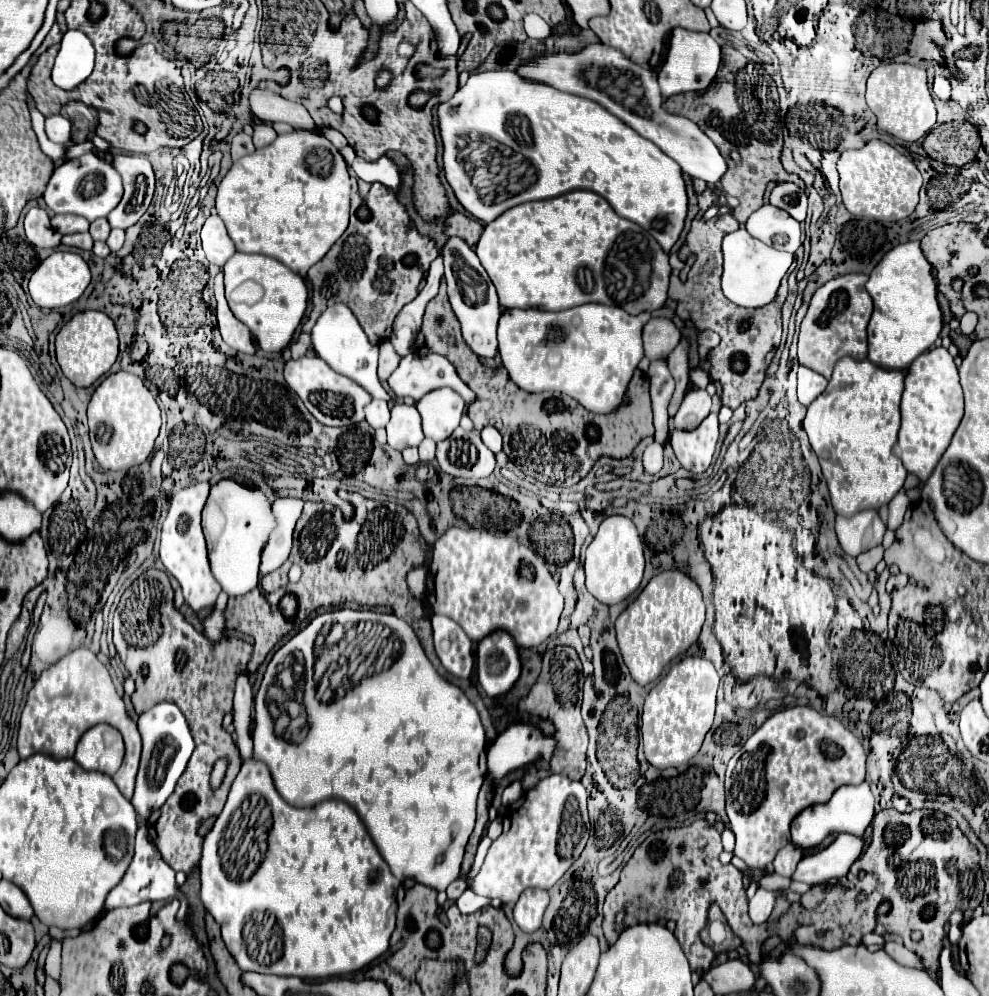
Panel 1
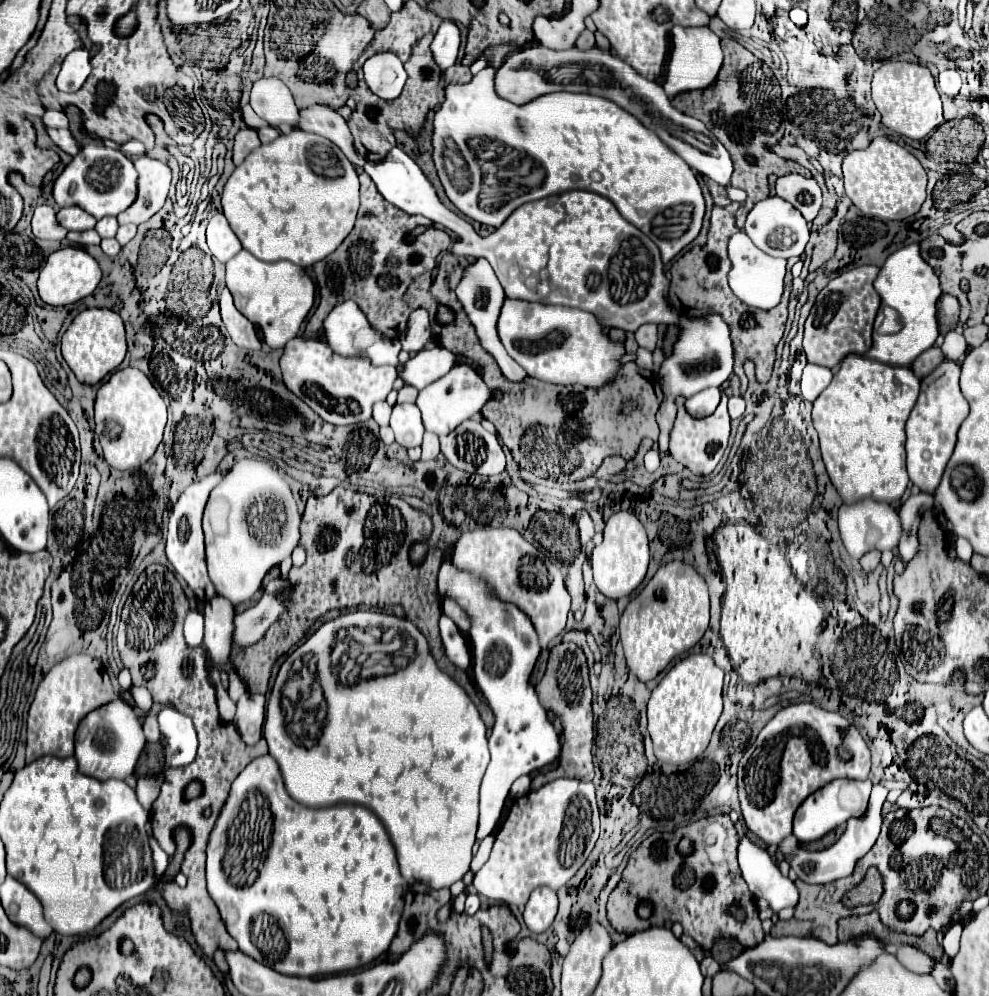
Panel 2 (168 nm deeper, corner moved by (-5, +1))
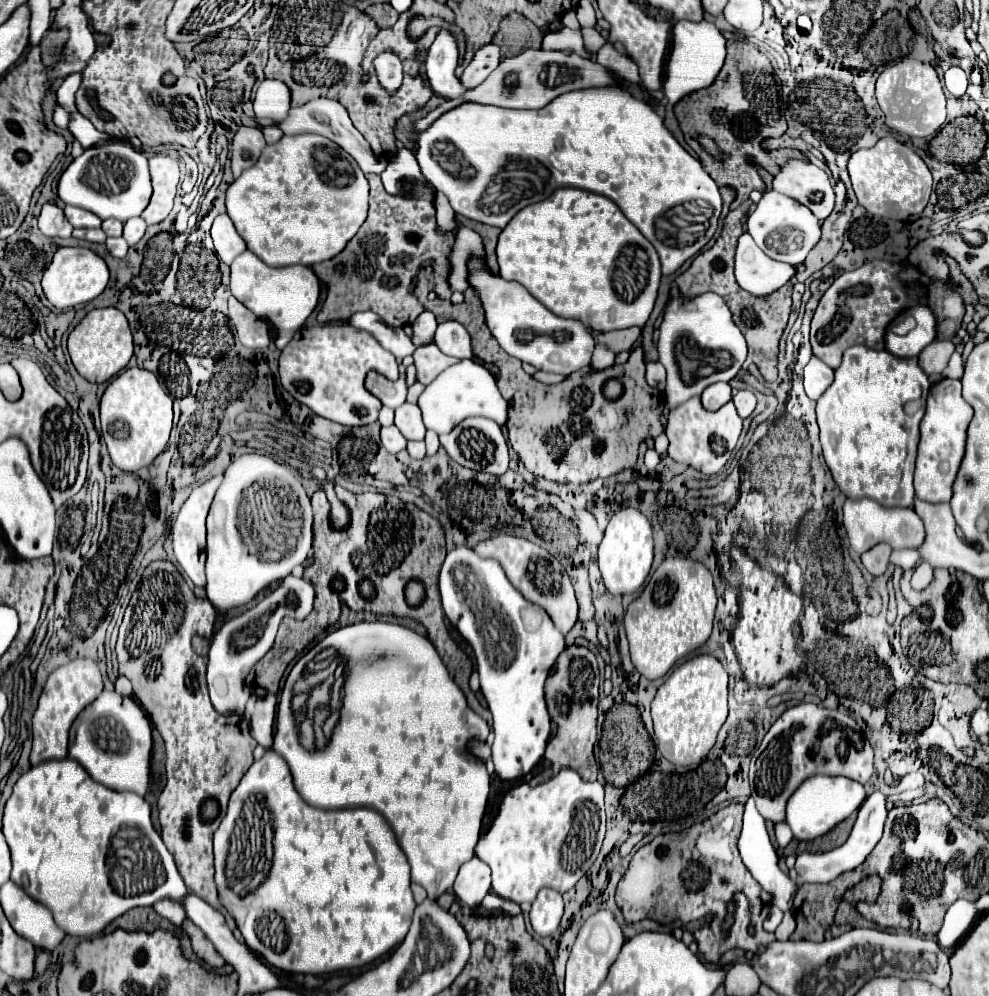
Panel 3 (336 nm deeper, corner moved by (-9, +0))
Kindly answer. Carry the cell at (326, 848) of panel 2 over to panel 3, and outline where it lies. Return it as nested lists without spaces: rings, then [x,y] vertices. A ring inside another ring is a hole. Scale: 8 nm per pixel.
[[[254,695],[246,707],[246,711],[250,713],[250,733],[258,741],[258,745],[266,747],[266,753],[260,761],[252,763],[252,767],[242,777],[240,785],[234,789],[228,803],[228,813],[214,833],[218,895],[222,905],[234,917],[246,945],[258,951],[276,969],[318,975],[340,969],[364,967],[374,959],[386,955],[392,947],[400,945],[408,933],[412,913],[416,907],[410,891],[410,865],[402,855],[394,831],[390,829],[386,819],[374,809],[358,807],[358,809],[326,811],[310,807],[302,801],[302,797],[294,789],[288,763],[270,747],[274,741],[272,729],[276,717],[276,703],[278,703],[276,695],[266,697]],[[257,793],[262,793],[266,797],[267,809],[274,820],[272,869],[268,879],[256,891],[240,897],[226,883],[224,863],[230,847],[230,835],[236,825],[236,819],[242,813],[244,801]]]

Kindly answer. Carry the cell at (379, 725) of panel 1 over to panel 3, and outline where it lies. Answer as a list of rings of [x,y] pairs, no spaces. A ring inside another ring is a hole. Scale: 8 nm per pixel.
[[[376,621],[376,629],[372,627],[372,623],[360,623],[360,625],[352,625],[352,627],[344,627],[331,632],[321,642],[318,642],[311,650],[305,653],[293,666],[290,671],[285,684],[280,692],[280,697],[277,713],[276,713],[276,733],[274,733],[274,749],[286,759],[290,771],[292,771],[292,777],[294,777],[294,785],[296,785],[296,791],[302,795],[302,799],[312,805],[312,807],[320,807],[320,809],[346,809],[346,807],[370,807],[378,813],[382,813],[386,817],[386,821],[390,823],[392,831],[396,833],[396,839],[402,847],[402,851],[406,853],[406,859],[412,867],[412,881],[416,881],[418,885],[422,885],[426,891],[428,891],[428,897],[430,899],[436,899],[440,897],[442,893],[446,893],[448,889],[452,889],[452,883],[458,875],[458,869],[462,863],[466,863],[470,857],[474,857],[474,845],[480,837],[480,829],[482,829],[482,819],[484,819],[484,813],[486,813],[486,803],[488,803],[488,795],[490,795],[490,775],[486,771],[486,765],[468,755],[466,751],[466,741],[472,739],[472,737],[488,737],[490,733],[490,727],[488,723],[476,715],[474,711],[468,709],[468,703],[466,703],[466,697],[464,693],[460,691],[460,687],[450,679],[448,675],[448,669],[442,665],[438,653],[434,651],[434,647],[430,645],[430,641],[422,635],[418,635],[416,631],[412,629],[406,629],[402,625],[388,625],[388,623],[380,623]],[[333,647],[337,651],[340,651],[342,655],[346,655],[346,661],[348,661],[348,679],[346,679],[346,685],[344,685],[344,701],[342,701],[342,709],[340,709],[340,719],[334,727],[334,733],[332,733],[332,739],[330,743],[326,745],[324,751],[308,751],[300,745],[298,741],[298,735],[296,735],[296,723],[294,723],[294,713],[292,710],[292,697],[293,686],[296,681],[302,677],[302,674],[307,664],[322,650],[325,648]]]

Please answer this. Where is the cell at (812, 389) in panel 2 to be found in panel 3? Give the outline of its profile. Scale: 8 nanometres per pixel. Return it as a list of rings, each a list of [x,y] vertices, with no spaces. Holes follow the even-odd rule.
[[[812,357],[804,367],[804,389],[810,399],[818,399],[832,385],[832,381],[834,371],[818,357]]]

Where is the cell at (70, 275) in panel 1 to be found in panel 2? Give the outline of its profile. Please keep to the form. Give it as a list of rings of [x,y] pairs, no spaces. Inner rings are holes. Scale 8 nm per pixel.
[[[68,246],[68,248],[60,248],[56,252],[52,252],[46,260],[46,264],[40,270],[40,278],[38,278],[38,294],[40,298],[50,304],[50,306],[66,306],[66,304],[74,304],[82,298],[86,298],[88,294],[94,292],[94,288],[98,286],[102,278],[102,272],[98,268],[98,262],[82,248],[78,246]]]

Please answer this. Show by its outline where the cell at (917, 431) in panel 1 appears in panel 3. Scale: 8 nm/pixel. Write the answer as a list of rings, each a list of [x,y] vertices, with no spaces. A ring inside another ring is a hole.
[[[942,379],[930,389],[926,415],[920,423],[920,445],[914,473],[916,497],[930,503],[948,503],[952,499],[952,485],[966,449],[966,429],[972,421],[972,407],[962,397],[958,379]]]

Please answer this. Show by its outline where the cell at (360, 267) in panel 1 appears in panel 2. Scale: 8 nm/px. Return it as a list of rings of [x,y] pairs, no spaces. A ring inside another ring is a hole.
[[[362,172],[360,174],[360,210],[358,210],[358,220],[354,230],[334,250],[334,254],[314,264],[314,274],[320,288],[320,304],[314,310],[310,322],[322,322],[324,316],[338,302],[352,298],[366,314],[374,330],[382,332],[384,336],[388,334],[400,336],[406,328],[406,320],[410,314],[410,308],[404,302],[406,288],[416,276],[424,274],[426,270],[434,270],[438,254],[446,252],[450,244],[452,244],[452,238],[444,230],[432,228],[432,222],[428,218],[406,214],[398,210],[394,204],[386,202],[382,194],[376,190],[370,176]],[[420,224],[428,226],[428,230],[416,236],[414,240],[408,240],[408,236]]]

